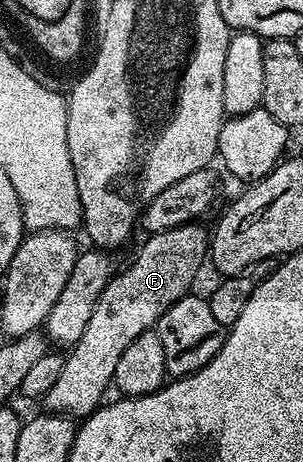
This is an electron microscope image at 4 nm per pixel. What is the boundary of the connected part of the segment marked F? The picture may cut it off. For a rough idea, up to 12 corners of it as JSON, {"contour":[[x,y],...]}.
{"contour":[[201,223],[149,233],[115,271],[44,397],[85,418],[120,354],[191,295]]}

